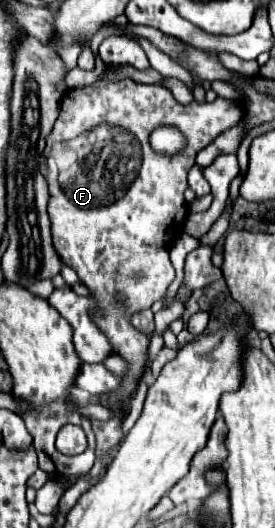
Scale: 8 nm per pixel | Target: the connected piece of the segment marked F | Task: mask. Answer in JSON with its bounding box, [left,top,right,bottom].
[42,78,242,458]

